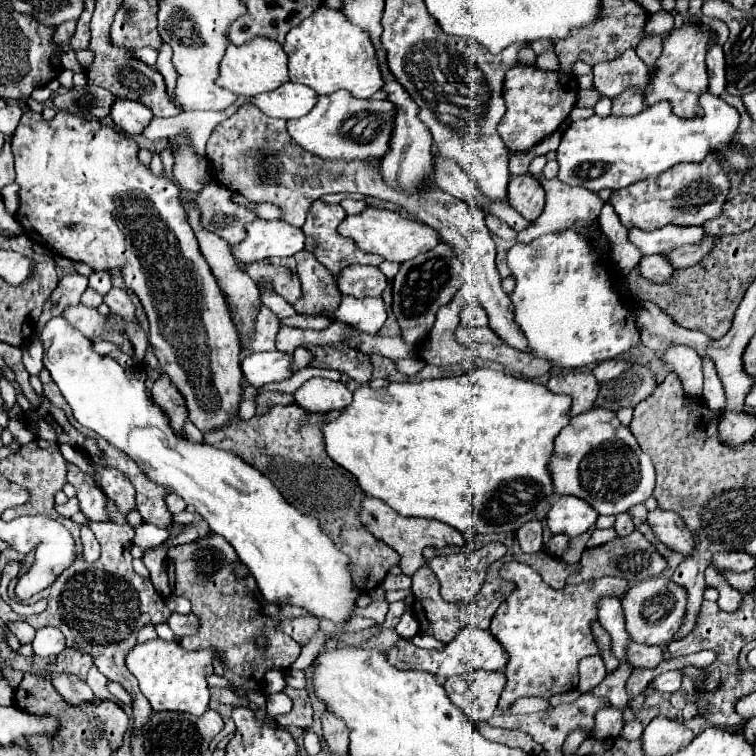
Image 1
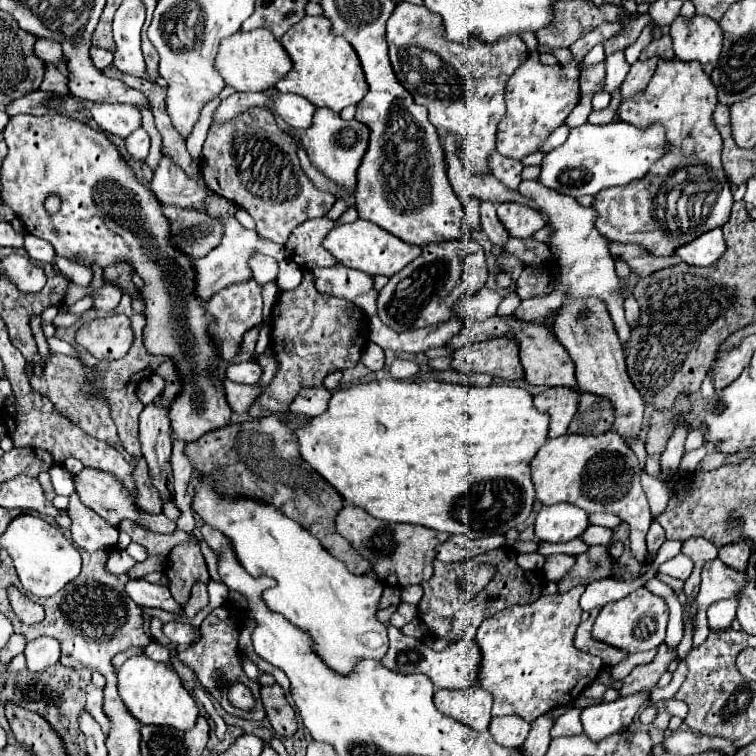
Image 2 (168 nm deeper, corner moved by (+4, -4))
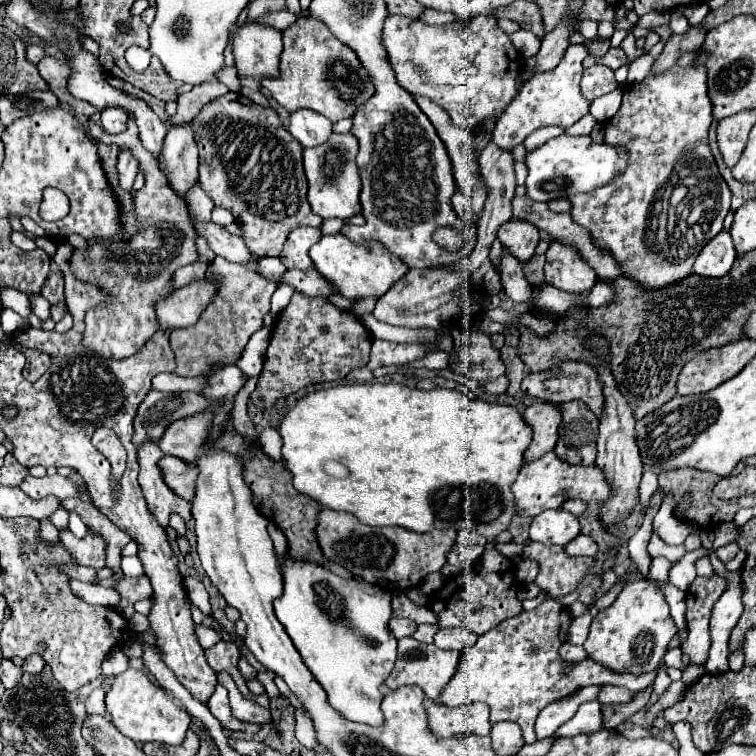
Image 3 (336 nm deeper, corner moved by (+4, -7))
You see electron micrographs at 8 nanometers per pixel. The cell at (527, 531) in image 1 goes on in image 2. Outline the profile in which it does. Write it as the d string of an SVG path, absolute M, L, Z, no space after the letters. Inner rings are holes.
M539 552L533 554L517 554L517 564L523 570L541 570L545 564L545 558Z

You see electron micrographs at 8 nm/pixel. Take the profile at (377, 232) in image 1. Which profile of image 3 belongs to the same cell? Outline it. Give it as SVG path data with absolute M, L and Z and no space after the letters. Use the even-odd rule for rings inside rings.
M325 235L321 237L311 249L309 257L315 269L327 279L327 283L335 289L335 293L343 295L345 299L365 299L365 297L381 297L391 289L401 275L407 273L405 263L399 257L391 255L383 245L377 243L363 243L355 245L343 235Z

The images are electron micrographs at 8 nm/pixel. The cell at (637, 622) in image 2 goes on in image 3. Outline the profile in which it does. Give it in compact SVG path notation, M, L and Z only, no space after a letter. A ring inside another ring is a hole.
M641 579L625 585L615 603L595 615L583 647L589 659L601 663L609 671L641 675L659 669L675 633L677 625L669 615L663 591L651 581Z

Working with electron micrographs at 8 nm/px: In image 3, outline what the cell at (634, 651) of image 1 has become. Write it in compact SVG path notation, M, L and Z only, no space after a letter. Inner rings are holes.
M571 643L561 645L559 653L561 653L561 659L567 661L567 663L577 663L577 661L585 659L585 649L577 647L577 645L571 645Z

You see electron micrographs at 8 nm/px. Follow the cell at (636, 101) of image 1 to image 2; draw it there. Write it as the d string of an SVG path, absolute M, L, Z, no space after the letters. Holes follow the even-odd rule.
M653 56L645 62L635 62L627 74L627 78L621 84L621 102L633 98L635 94L639 94L641 90L645 90L645 86L649 84L649 78L653 76L655 68L657 68L657 60L659 56Z

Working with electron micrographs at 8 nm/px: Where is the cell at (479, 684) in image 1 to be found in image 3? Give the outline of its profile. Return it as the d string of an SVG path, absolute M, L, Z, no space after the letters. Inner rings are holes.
M431 703L427 707L429 729L435 737L459 737L459 735L487 735L491 731L489 707L485 703L471 703L463 707L443 707Z

